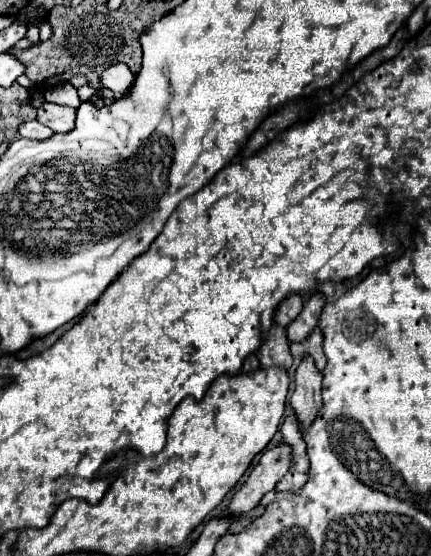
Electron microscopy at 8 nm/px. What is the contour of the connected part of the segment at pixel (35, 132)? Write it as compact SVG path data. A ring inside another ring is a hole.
M26 121L26 123L22 123L22 125L18 127L18 133L20 133L20 137L38 139L38 141L48 139L48 137L54 135L54 131L52 131L50 127L46 127L46 125L42 125L40 121Z

